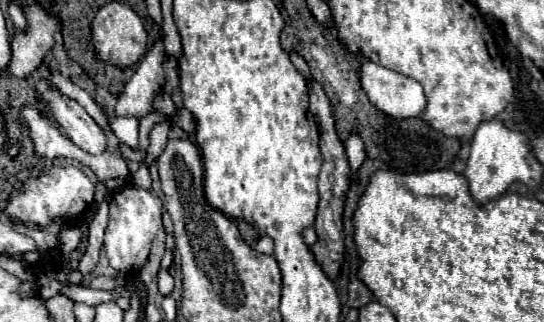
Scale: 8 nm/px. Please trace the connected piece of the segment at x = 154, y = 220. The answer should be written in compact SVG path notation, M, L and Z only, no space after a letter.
M126 185L117 190L109 204L109 221L105 231L103 246L109 257L109 265L119 273L133 273L147 261L153 237L157 235L161 223L163 205L153 191L145 191L134 185Z

